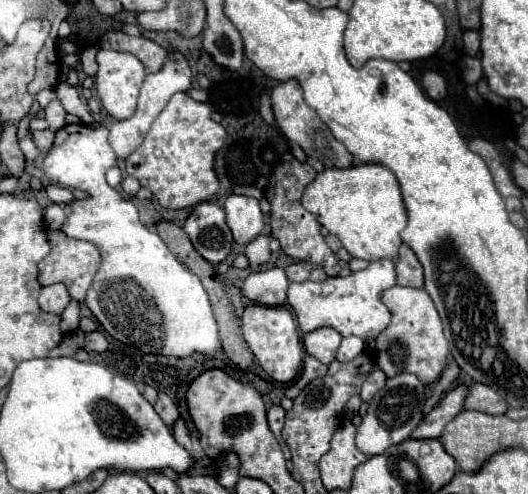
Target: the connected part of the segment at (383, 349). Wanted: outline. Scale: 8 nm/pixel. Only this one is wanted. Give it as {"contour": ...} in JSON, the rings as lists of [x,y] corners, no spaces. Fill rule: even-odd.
{"contour":[[[392,286],[380,296],[386,308],[392,312],[392,320],[384,332],[376,336],[376,364],[386,376],[396,376],[400,372],[412,372],[422,382],[436,380],[446,368],[448,342],[442,334],[442,320],[436,312],[436,306],[426,290],[422,288],[404,288]]]}

